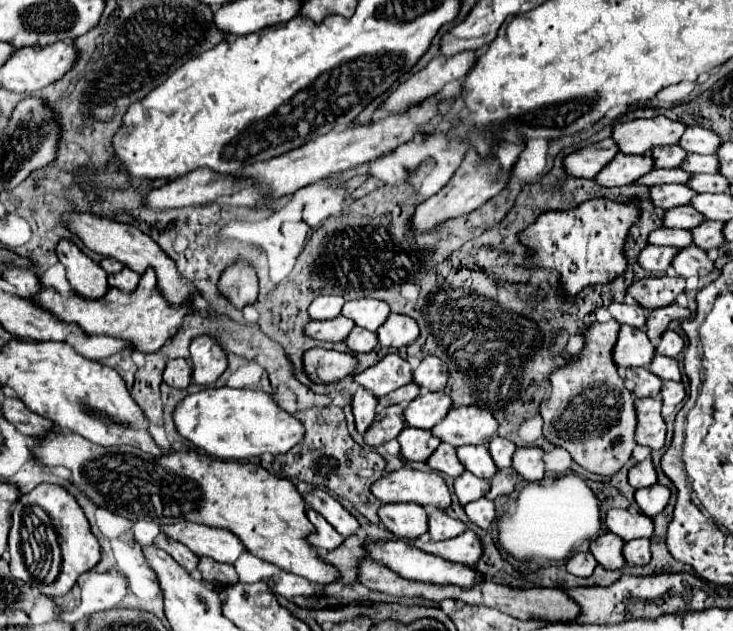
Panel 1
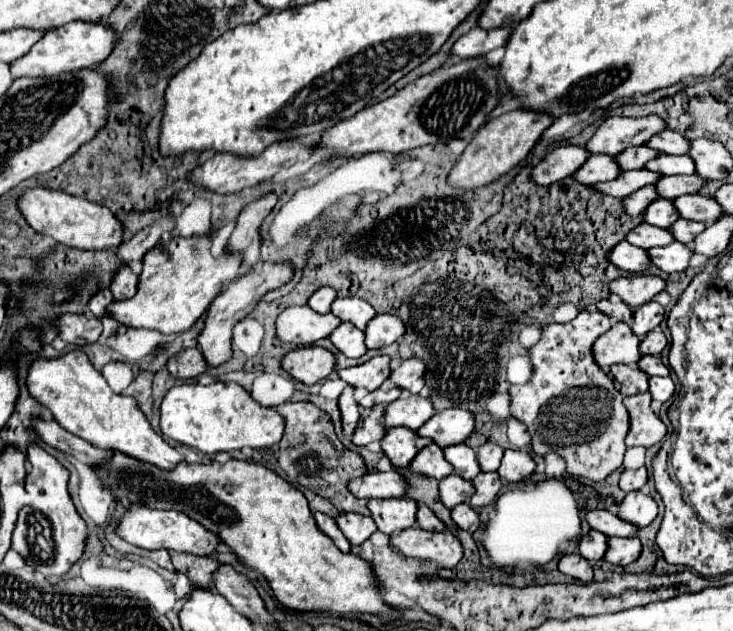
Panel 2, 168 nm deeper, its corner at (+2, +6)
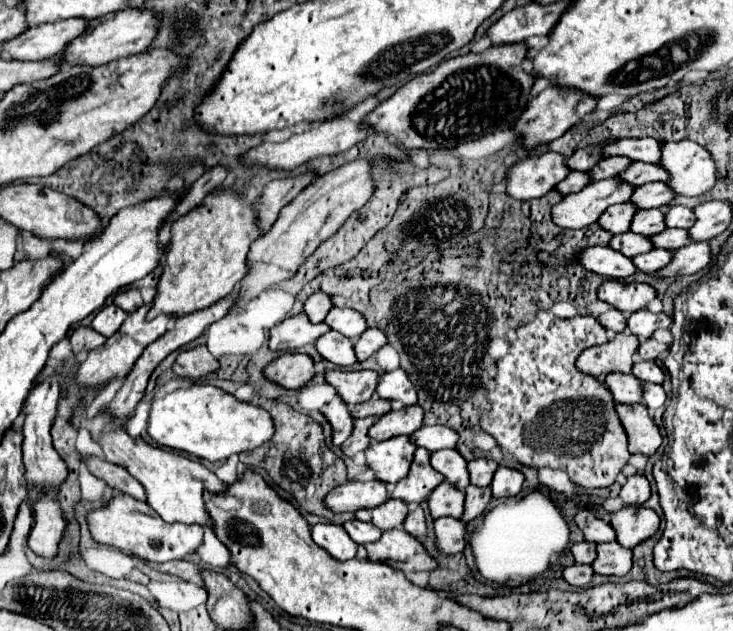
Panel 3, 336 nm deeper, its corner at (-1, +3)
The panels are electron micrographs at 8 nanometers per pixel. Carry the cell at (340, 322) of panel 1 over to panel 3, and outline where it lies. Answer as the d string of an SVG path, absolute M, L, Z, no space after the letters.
M301 312L297 316L285 318L281 324L269 330L269 350L283 352L301 348L305 344L315 344L315 340L325 332L329 332L325 322L311 324L309 318Z

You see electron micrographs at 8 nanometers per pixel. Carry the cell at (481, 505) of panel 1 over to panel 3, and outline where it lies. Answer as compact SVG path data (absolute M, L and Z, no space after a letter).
M437 518L433 522L433 532L435 532L435 548L445 554L457 554L463 552L465 548L465 524L461 520L451 520L451 518Z

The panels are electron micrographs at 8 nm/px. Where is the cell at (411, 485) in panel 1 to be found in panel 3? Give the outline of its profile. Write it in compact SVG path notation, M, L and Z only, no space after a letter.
M369 480L369 482L347 482L337 488L333 488L323 504L329 508L333 514L341 512L355 512L359 508L375 508L387 500L387 490L385 484L379 484L379 480Z

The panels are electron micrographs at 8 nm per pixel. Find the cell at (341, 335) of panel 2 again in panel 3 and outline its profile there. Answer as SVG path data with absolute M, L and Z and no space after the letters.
M327 332L315 342L317 352L323 356L323 360L329 360L337 366L351 366L355 364L355 352L353 342L345 336L339 336L339 332Z

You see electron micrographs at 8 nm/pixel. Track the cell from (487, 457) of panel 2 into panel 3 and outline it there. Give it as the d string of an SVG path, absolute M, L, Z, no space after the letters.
M477 458L477 460L471 460L467 464L467 470L469 470L469 482L473 486L489 486L491 480L493 480L493 474L497 470L497 464L493 460L487 460L487 458Z

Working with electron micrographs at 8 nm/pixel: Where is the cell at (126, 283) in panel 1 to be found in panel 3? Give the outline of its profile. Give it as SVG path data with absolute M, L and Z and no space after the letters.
M131 288L131 290L123 290L123 292L119 292L119 294L115 296L113 302L115 302L119 308L123 308L125 312L135 312L135 310L143 304L143 298L141 298L139 290Z

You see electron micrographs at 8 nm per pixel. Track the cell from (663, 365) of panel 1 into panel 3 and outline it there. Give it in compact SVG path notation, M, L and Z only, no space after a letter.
M637 360L633 364L631 374L641 382L653 382L653 384L661 384L665 378L663 370L655 362L643 362L643 360Z

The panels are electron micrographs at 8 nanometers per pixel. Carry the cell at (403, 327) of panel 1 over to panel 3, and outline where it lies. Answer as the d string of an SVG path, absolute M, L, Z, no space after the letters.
M367 328L355 342L355 356L357 362L367 360L371 354L375 354L379 348L383 348L387 344L383 332L379 332L379 328Z

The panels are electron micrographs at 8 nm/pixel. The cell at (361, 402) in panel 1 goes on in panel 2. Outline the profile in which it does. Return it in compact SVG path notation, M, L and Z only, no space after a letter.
M346 387L338 399L340 411L342 411L342 425L344 425L344 433L346 437L352 437L352 433L356 431L356 425L360 421L360 405L354 399L354 387Z

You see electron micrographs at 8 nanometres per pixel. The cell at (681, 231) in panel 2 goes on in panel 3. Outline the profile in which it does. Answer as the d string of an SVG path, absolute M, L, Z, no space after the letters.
M667 228L655 236L649 236L649 240L655 248L665 248L671 252L691 242L691 240L687 240L687 230L681 230L681 228Z

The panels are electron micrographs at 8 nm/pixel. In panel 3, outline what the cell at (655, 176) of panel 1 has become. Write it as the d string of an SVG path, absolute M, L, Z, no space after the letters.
M607 178L607 180L599 180L599 182L589 182L581 192L575 194L567 194L559 204L555 204L551 208L551 218L559 228L567 228L567 230L581 230L587 228L589 224L597 222L597 218L613 204L621 204L627 202L631 198L631 192L635 188L631 188L629 184L623 184L623 180L617 178Z

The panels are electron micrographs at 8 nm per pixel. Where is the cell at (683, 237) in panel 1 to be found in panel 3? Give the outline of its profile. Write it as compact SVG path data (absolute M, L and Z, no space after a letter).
M623 232L623 234L611 238L609 248L621 252L627 258L633 258L637 254L649 252L651 250L651 242L645 236L635 236L633 232Z

